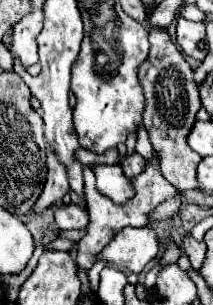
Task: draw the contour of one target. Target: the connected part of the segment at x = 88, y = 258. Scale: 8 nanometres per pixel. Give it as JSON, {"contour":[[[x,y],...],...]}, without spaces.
{"contour":[[[155,152],[153,162],[147,163],[146,170],[138,178],[134,178],[132,184],[136,188],[136,196],[130,202],[126,202],[124,206],[116,206],[96,190],[96,180],[94,180],[92,166],[84,166],[84,198],[86,198],[86,206],[88,206],[88,214],[90,214],[90,224],[88,224],[88,234],[78,242],[76,264],[78,264],[80,270],[88,272],[92,268],[92,264],[96,262],[96,254],[100,250],[104,250],[104,246],[122,228],[126,228],[126,226],[146,226],[148,224],[148,212],[152,212],[160,202],[172,198],[172,194],[178,192],[168,180],[164,180],[164,176],[158,168],[158,155]]]}

